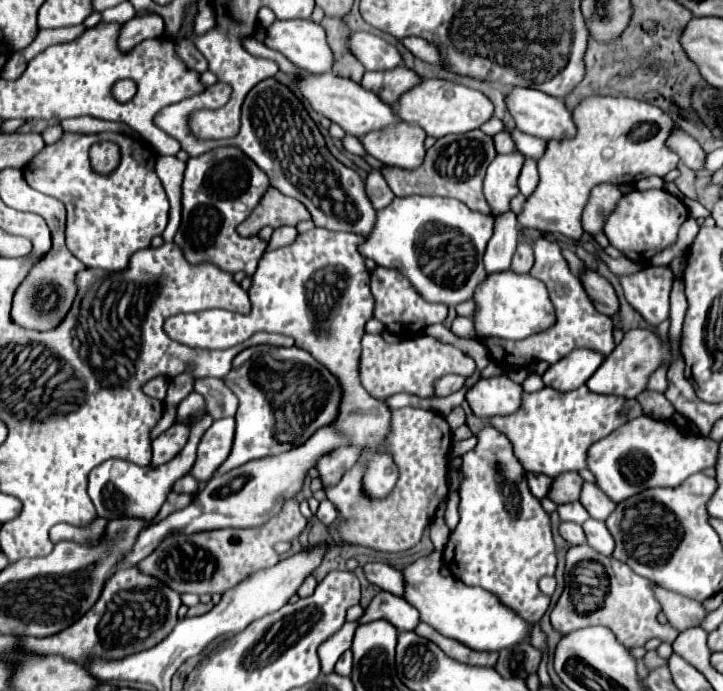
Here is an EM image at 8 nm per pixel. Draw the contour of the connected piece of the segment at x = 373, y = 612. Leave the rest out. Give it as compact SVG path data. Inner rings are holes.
M381 591L365 609L365 615L359 619L359 623L371 623L377 619L389 621L399 631L415 631L415 625L419 625L419 611L403 597Z

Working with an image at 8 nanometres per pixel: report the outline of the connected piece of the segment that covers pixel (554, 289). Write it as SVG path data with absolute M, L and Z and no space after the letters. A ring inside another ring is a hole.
M545 237L535 239L535 265L531 267L529 275L537 277L539 281L543 281L547 285L551 301L557 311L557 323L555 323L555 327L551 327L543 333L531 335L527 339L521 339L521 341L503 341L497 337L485 339L483 343L489 349L491 359L499 367L503 367L505 371L511 371L511 369L521 369L521 367L527 367L527 365L539 363L539 361L547 361L551 365L551 363L557 363L559 359L563 359L565 355L569 355L577 347L589 347L603 355L609 355L615 349L613 319L599 313L593 307L587 291L583 289L581 279L569 271L569 263L565 261L565 257L561 253L559 243L549 241Z

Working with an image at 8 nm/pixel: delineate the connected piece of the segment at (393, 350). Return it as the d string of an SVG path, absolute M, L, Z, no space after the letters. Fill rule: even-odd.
M379 333L363 335L363 351L359 361L361 385L373 397L389 397L393 393L411 393L419 397L435 395L435 381L443 375L457 373L469 377L475 371L475 361L457 347L429 335L417 335L397 343L387 343Z

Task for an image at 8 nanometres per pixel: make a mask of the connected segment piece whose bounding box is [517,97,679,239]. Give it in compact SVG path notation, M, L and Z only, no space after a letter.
M587 97L581 105L573 111L573 121L577 125L575 139L567 141L549 141L547 153L543 159L539 159L539 185L533 191L533 195L527 199L523 213L517 215L517 221L525 229L539 229L539 231L551 231L551 233L563 233L567 237L579 239L583 235L581 215L589 201L589 193L595 185L601 183L637 183L645 177L657 175L665 177L671 169L679 165L679 155L667 147L667 139L677 129L675 121L667 117L659 107L629 99L629 97Z

